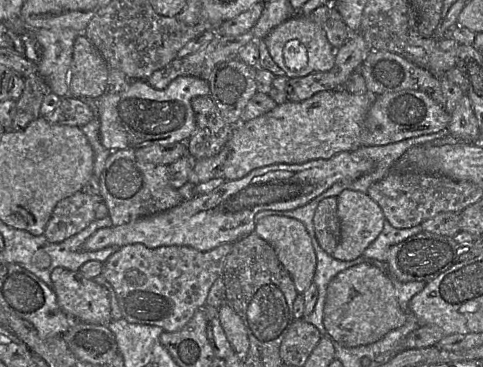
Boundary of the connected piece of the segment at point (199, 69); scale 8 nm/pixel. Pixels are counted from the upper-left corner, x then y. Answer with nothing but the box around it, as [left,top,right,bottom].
[147,32,254,90]

